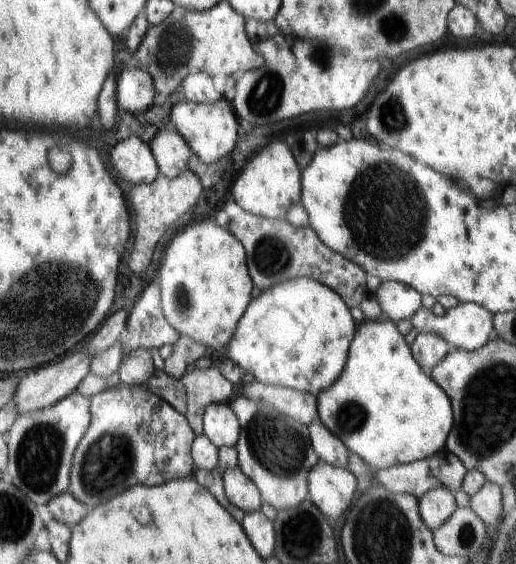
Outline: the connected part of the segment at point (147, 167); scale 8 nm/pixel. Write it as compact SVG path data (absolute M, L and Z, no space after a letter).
M133 134L111 149L109 164L123 181L131 183L128 187L153 183L159 175L151 148Z

